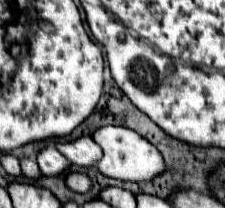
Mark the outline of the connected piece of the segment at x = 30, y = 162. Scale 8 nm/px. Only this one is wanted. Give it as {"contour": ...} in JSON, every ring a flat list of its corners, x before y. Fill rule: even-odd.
{"contour":[[21,159,21,169,23,169,23,175,27,179,39,179,41,177,41,169,37,167,37,161,35,159]]}

